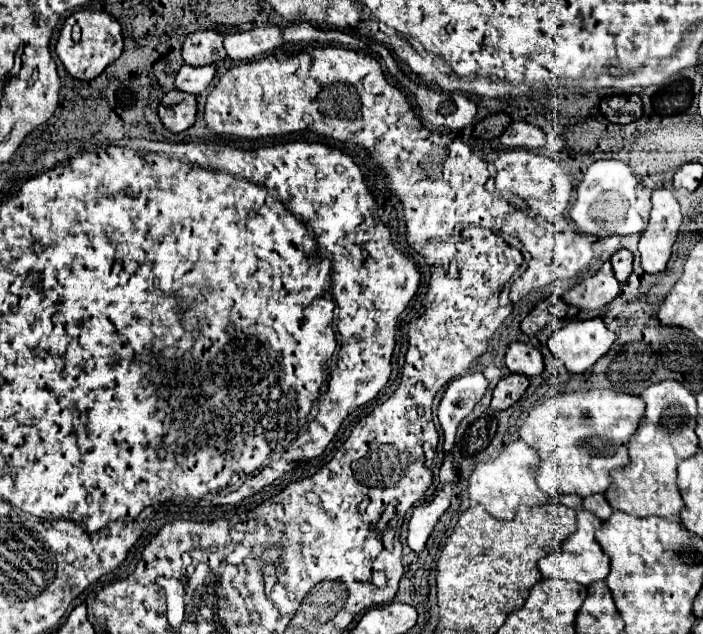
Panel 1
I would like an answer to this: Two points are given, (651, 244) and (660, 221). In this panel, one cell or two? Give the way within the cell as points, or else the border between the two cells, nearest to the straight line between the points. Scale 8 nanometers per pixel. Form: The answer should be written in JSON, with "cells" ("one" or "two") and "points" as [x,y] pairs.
{"cells":"one","points":[[651,231]]}

